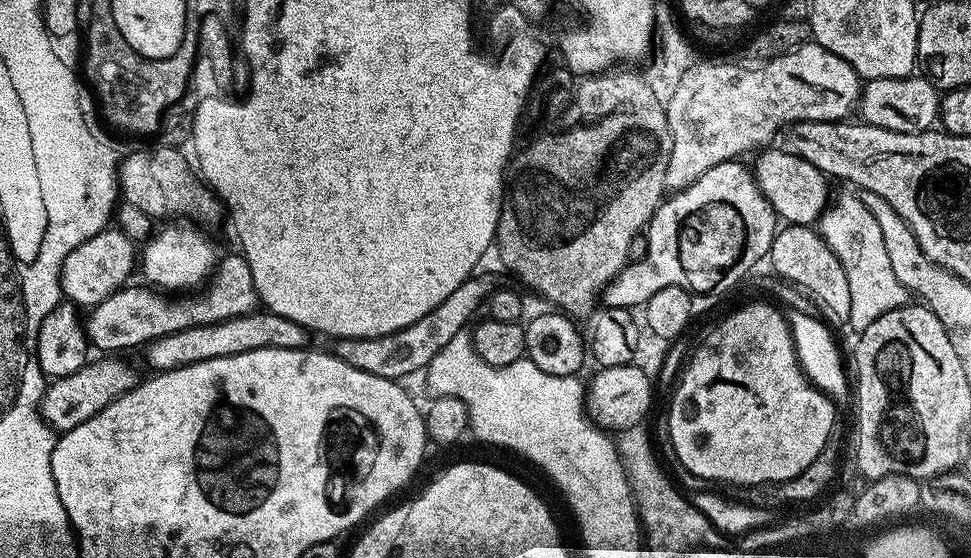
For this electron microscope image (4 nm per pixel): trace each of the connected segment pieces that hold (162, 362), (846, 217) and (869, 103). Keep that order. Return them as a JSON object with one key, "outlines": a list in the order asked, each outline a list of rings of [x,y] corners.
{"outlines":[[[[257,310],[245,316],[230,318],[226,322],[214,322],[210,326],[194,326],[190,330],[163,336],[147,345],[143,349],[142,355],[148,359],[148,364],[152,367],[151,371],[159,374],[210,358],[226,358],[234,354],[246,354],[250,350],[306,348],[310,344],[308,339],[310,339],[308,329],[298,326],[298,322],[290,322],[290,318],[282,318],[282,314]]],[[[844,192],[829,203],[818,221],[818,231],[826,246],[838,254],[842,270],[846,270],[850,285],[850,318],[847,327],[859,334],[866,326],[870,326],[870,322],[878,322],[882,314],[890,314],[890,310],[898,310],[909,303],[910,293],[894,275],[894,266],[890,266],[890,253],[886,251],[886,241],[882,239],[882,230],[874,214],[870,214],[859,195],[852,192]]],[[[920,74],[902,78],[874,78],[863,85],[856,112],[863,123],[882,130],[894,130],[898,134],[926,132],[937,123],[940,98],[941,93],[936,85]]]]}

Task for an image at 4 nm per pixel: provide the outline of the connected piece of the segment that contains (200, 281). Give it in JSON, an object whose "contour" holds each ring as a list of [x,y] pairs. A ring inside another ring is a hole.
{"contour":[[[168,222],[163,225],[165,228],[161,232],[155,231],[147,237],[142,251],[138,256],[138,272],[144,275],[143,283],[157,290],[163,290],[168,294],[188,294],[199,289],[212,275],[217,263],[216,248],[212,245],[212,240],[207,231],[199,227],[191,226],[186,222]]]}

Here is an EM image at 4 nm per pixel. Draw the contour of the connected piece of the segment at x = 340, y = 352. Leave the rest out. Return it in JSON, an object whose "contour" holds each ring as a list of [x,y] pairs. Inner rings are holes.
{"contour":[[[473,274],[469,276],[442,306],[434,306],[430,314],[423,318],[418,318],[418,322],[410,322],[402,330],[394,330],[394,334],[382,334],[378,338],[342,338],[341,340],[333,339],[330,345],[330,351],[333,356],[342,358],[350,366],[358,370],[366,370],[366,374],[378,374],[387,380],[397,382],[403,381],[406,374],[414,374],[414,370],[427,369],[428,363],[454,338],[454,334],[465,331],[469,327],[468,319],[476,311],[483,309],[488,303],[488,297],[496,291],[498,284],[488,276]]]}

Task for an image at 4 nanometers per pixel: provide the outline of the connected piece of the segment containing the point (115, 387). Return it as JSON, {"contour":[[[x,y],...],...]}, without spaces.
{"contour":[[[108,354],[103,358],[96,358],[100,360],[87,362],[82,365],[80,369],[74,374],[68,374],[66,377],[58,377],[53,379],[51,383],[45,387],[44,396],[40,399],[40,417],[50,425],[57,433],[63,434],[74,430],[74,426],[82,426],[82,422],[86,422],[90,418],[94,418],[94,414],[98,414],[110,404],[114,402],[122,394],[126,394],[135,388],[138,383],[138,375],[127,364],[127,359],[121,358],[116,354]]]}

